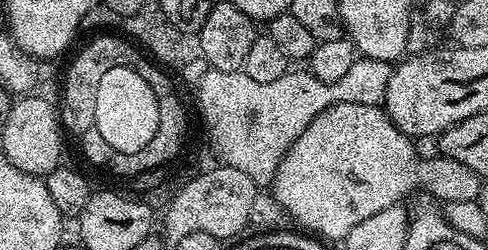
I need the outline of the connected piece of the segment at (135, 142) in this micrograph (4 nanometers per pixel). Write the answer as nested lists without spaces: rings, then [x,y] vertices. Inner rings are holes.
[[[133,68],[106,70],[106,74],[102,74],[102,82],[98,82],[92,118],[94,127],[116,150],[140,150],[158,129],[158,102],[154,98],[154,90],[146,86],[146,78],[138,75]]]

